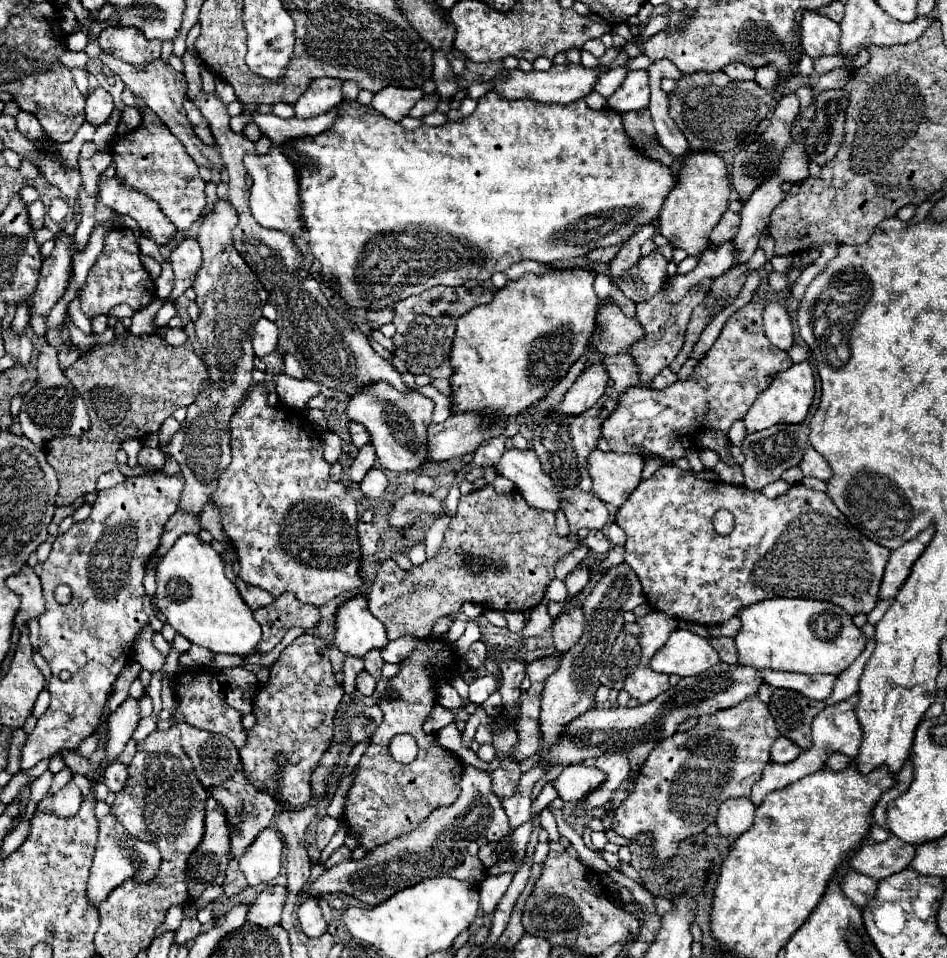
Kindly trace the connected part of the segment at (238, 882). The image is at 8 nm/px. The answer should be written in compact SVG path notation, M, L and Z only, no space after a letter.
M243 766L235 770L235 776L231 776L231 780L227 780L227 784L221 784L219 788L209 788L209 796L215 798L217 804L227 812L227 824L231 828L231 860L229 860L223 888L225 888L227 896L233 896L233 894L241 892L243 888L247 888L247 880L239 870L239 858L243 856L245 848L255 840L255 836L271 824L275 810L277 810L277 800L269 792L259 792L259 790L251 788L251 782L247 780L247 776L243 776Z

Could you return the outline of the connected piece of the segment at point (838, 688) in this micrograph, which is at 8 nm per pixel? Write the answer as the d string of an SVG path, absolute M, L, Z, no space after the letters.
M869 640L867 646L865 646L865 650L859 654L859 658L847 670L841 672L841 676L835 682L833 694L827 698L827 704L835 704L835 702L845 700L845 698L849 698L849 696L853 696L853 694L859 692L859 678L861 678L865 660L873 654L873 648L875 648L875 644L873 644L873 640Z

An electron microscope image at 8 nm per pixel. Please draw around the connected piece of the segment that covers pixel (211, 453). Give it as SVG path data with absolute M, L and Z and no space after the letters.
M217 200L215 208L201 218L197 242L203 250L203 262L193 282L199 306L199 318L195 320L195 332L203 348L203 364L209 380L199 390L195 402L187 406L187 418L181 422L181 430L171 438L165 448L173 456L185 480L179 510L201 514L209 502L221 472L231 464L229 450L229 420L235 414L239 402L247 394L253 382L255 352L251 346L251 328L261 318L261 308L267 304L269 294L259 284L257 276L245 264L241 254L235 250L231 232L237 224L237 212L229 200Z

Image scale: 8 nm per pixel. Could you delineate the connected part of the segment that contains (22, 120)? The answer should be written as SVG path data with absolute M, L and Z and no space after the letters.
M19 110L19 114L15 116L15 120L17 120L17 130L19 130L23 136L27 136L29 140L43 138L45 132L43 132L43 128L41 128L41 124L39 124L39 120L37 120L35 114L29 114L29 112Z

